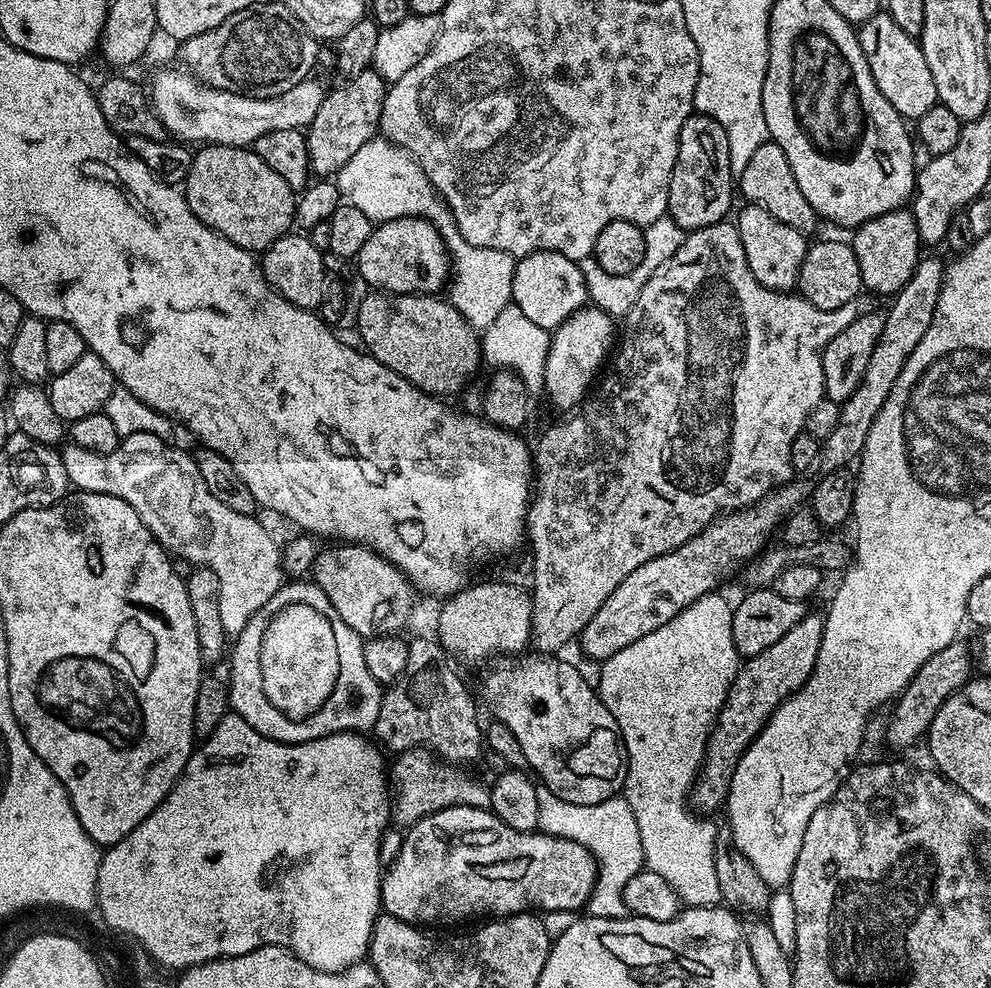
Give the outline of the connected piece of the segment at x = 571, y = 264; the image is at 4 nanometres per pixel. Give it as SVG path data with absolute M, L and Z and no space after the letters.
M550 250L531 252L519 257L514 270L512 283L512 303L538 326L555 330L569 316L579 312L589 303L587 282L577 261L566 258L566 254L558 254Z

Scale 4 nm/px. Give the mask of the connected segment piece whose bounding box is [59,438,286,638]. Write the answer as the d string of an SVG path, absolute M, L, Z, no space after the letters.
M121 439L110 454L94 454L94 450L65 443L59 453L69 485L81 492L122 497L173 557L181 556L189 560L189 565L214 570L220 583L222 626L229 637L239 636L252 615L262 610L286 582L281 545L276 545L256 516L234 514L230 506L218 502L202 482L202 474L198 474L189 453L187 456L180 448L164 448L161 452L140 448L132 452L132 443L131 439Z

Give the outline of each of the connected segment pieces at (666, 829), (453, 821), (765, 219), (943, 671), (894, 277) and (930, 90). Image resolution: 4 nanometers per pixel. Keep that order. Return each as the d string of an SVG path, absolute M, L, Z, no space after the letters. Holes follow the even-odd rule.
M719 591L707 592L670 618L666 626L650 630L650 634L638 638L638 642L630 642L626 650L618 650L618 654L599 665L600 700L606 710L614 714L614 722L618 722L624 754L628 757L628 773L622 792L632 792L632 796L636 796L636 792L656 792L656 800L664 800L664 808L656 808L656 816L652 816L652 820L644 820L642 846L646 850L664 848L662 871L666 882L670 882L680 901L693 908L707 908L721 903L718 873L714 870L717 825L711 824L708 821L711 819L703 815L693 814L688 799L696 774L704 763L708 735L716 725L742 663L742 657L732 641L733 605L720 595Z
M458 805L423 817L415 827L407 829L402 850L383 873L380 899L387 915L420 926L432 926L428 924L435 920L464 920L467 916L496 918L533 910L572 912L587 905L597 875L596 857L586 846L566 838L547 836L539 830L519 832L506 826L502 818L487 808Z
M745 203L740 217L734 220L738 234L742 238L742 250L746 250L746 262L750 266L750 274L762 286L775 292L791 293L797 287L800 279L800 267L804 255L808 252L810 244L805 233L778 222L778 218L770 218L766 210L756 204Z
M954 642L938 654L934 654L919 668L916 677L904 687L895 701L896 717L888 724L884 732L884 740L892 748L912 748L916 743L925 739L934 714L942 706L947 696L953 696L962 685L968 683L974 672L974 656L961 642ZM973 668L973 672L972 672Z
M895 208L893 212L870 218L870 222L860 225L851 233L850 243L854 258L858 258L860 282L865 289L877 292L880 296L891 298L910 282L910 274L920 265L922 241L916 220L911 211Z
M884 10L860 24L858 35L862 54L870 66L870 74L874 74L878 90L882 90L890 106L894 106L905 121L914 122L933 108L938 102L934 78L930 78L930 66L926 66L926 58L913 36L905 34Z

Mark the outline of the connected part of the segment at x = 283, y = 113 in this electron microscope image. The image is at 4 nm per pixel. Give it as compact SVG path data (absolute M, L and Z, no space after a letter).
M164 68L153 78L150 103L165 133L173 132L168 134L177 141L191 142L196 146L221 144L248 148L256 139L274 130L307 129L326 95L326 88L316 78L298 82L298 86L286 90L281 96L222 92L196 79L191 72L177 68Z

